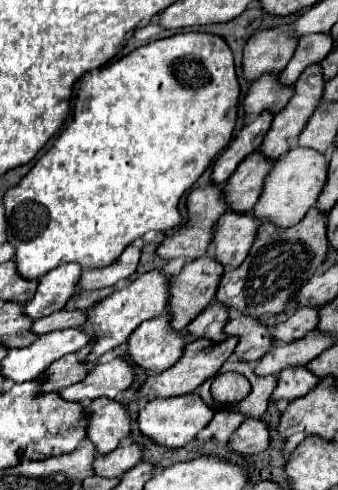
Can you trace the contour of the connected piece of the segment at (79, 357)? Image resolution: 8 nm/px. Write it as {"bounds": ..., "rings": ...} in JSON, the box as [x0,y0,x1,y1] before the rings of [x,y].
{"bounds":[44,342,92,392],"rings":[[[92,342],[78,350],[78,352],[72,352],[70,356],[62,356],[62,360],[54,362],[50,368],[46,368],[46,376],[50,376],[46,382],[44,382],[44,392],[50,392],[50,390],[62,390],[62,388],[68,388],[70,384],[76,384],[80,380],[86,378],[86,374],[90,372],[90,364],[86,362],[86,356],[92,352]]]}

